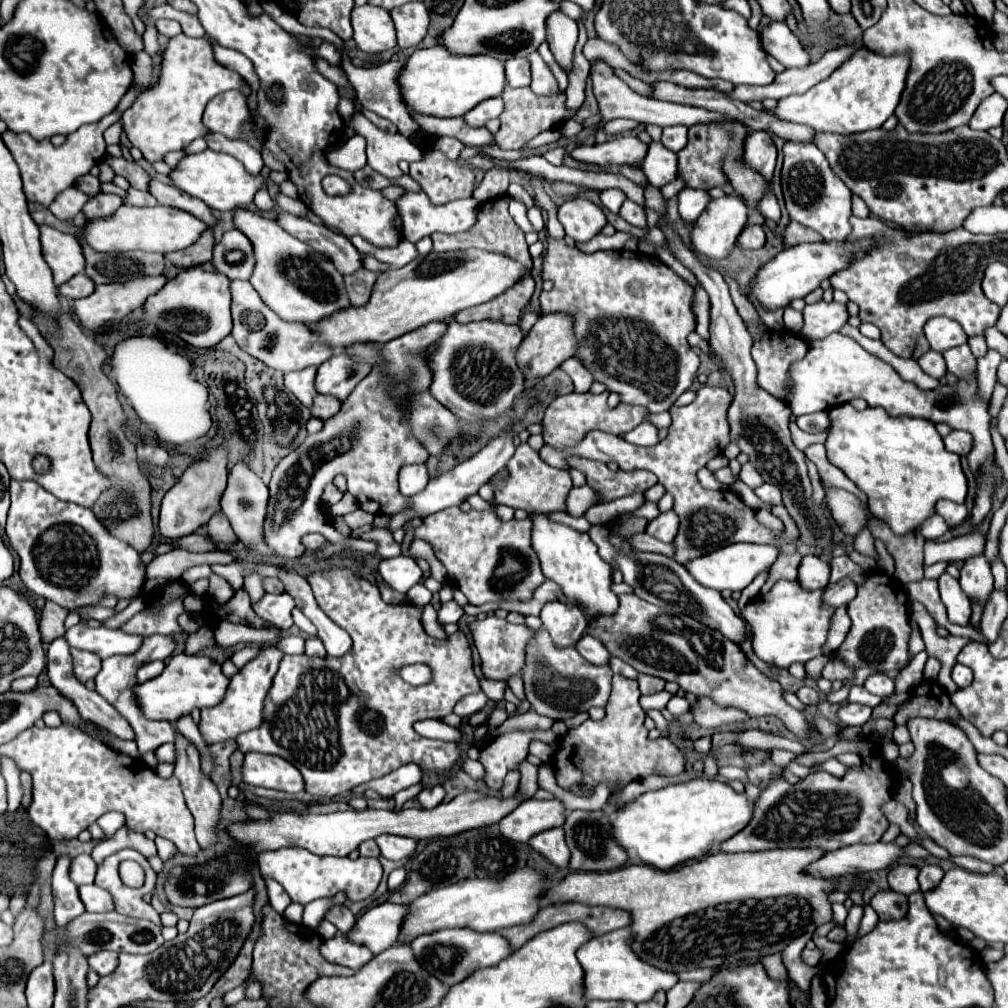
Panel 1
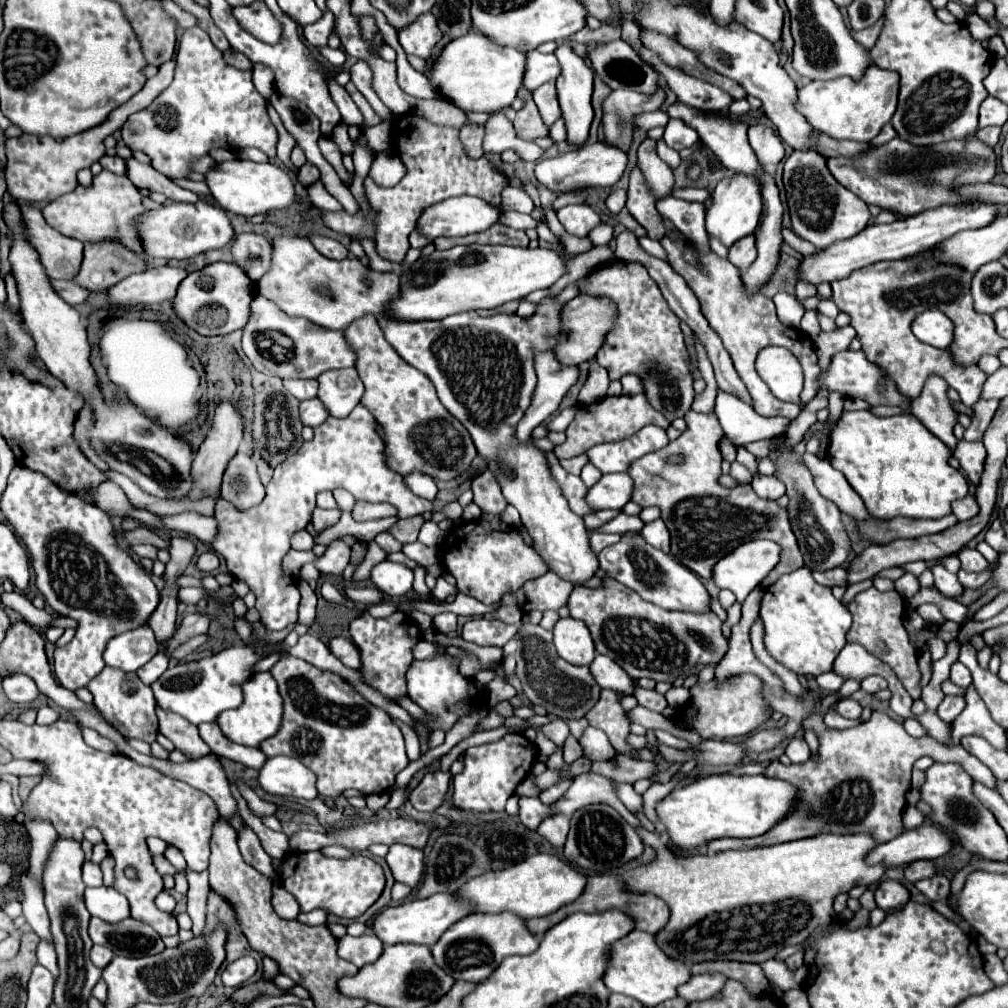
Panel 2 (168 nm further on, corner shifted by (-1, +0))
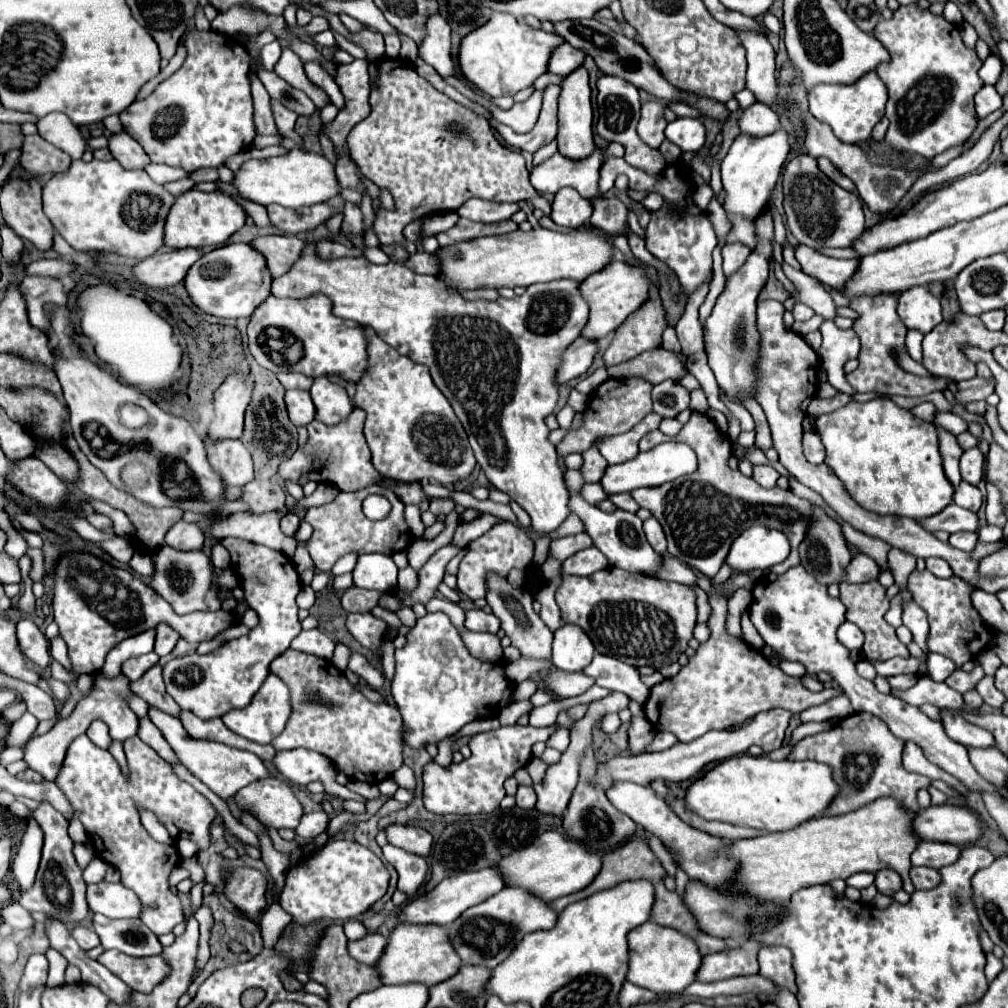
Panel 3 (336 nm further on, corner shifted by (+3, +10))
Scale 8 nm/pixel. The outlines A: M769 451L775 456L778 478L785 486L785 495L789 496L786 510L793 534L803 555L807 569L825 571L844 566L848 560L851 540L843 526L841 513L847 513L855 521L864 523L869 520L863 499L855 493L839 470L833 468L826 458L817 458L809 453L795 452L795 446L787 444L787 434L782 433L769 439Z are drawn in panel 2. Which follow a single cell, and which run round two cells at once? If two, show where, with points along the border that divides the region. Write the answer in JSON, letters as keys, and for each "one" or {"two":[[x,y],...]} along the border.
{"A":{"two":[[802,454],[802,462],[810,472],[815,487],[841,511]]}}

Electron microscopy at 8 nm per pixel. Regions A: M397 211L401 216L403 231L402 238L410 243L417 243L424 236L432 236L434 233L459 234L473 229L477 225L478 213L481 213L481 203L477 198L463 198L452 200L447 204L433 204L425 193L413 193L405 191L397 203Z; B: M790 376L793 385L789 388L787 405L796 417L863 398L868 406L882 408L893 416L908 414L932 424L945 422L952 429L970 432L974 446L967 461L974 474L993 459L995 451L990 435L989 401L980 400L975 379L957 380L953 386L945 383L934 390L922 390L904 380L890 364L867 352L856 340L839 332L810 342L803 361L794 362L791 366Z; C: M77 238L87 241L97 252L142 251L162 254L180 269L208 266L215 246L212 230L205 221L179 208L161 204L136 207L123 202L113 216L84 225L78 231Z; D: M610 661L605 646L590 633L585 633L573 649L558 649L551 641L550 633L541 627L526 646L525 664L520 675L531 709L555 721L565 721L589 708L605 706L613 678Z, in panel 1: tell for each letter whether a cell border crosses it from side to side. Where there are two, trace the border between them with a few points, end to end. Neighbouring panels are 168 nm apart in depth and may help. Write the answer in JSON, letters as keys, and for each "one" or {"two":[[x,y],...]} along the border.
{"A":"one","B":"one","C":{"two":[[209,229],[206,229],[187,248],[164,254]]},"D":{"two":[[575,647],[591,664],[608,665]]}}

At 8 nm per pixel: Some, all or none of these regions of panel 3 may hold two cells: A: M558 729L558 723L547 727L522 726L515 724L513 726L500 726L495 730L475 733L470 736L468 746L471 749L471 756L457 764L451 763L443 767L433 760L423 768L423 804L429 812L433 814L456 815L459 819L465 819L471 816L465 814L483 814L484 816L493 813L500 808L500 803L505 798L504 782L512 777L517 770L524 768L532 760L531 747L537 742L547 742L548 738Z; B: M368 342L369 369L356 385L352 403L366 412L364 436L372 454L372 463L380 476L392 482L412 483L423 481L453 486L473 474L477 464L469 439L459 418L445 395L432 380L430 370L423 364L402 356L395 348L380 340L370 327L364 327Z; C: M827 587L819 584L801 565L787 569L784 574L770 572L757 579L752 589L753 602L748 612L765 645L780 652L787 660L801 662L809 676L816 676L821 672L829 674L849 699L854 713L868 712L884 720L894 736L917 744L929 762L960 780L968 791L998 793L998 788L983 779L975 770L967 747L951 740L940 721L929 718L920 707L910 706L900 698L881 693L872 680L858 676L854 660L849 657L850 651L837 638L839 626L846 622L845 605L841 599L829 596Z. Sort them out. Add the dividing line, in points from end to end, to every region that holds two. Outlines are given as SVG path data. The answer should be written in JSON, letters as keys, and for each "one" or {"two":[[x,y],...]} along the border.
{"A":"one","B":"one","C":"one"}

